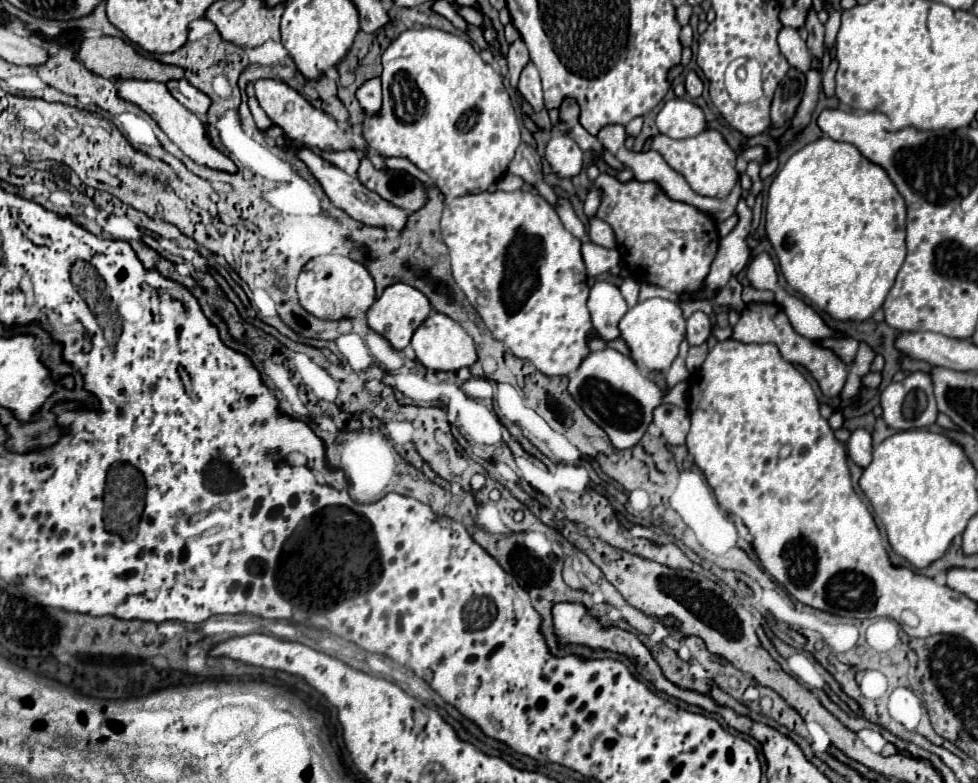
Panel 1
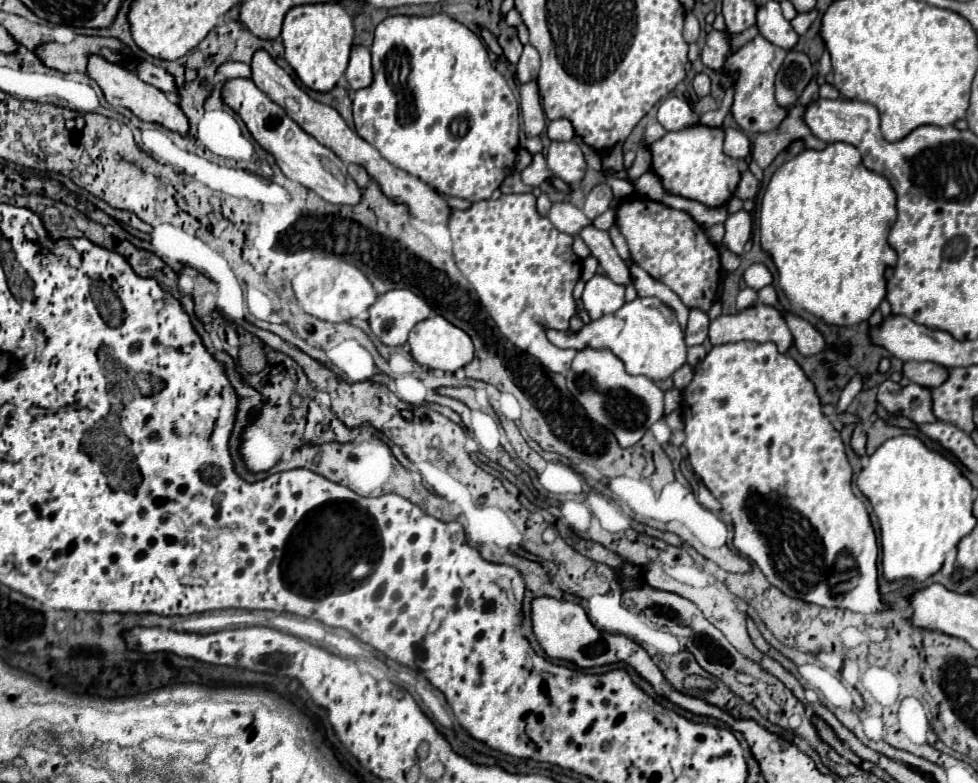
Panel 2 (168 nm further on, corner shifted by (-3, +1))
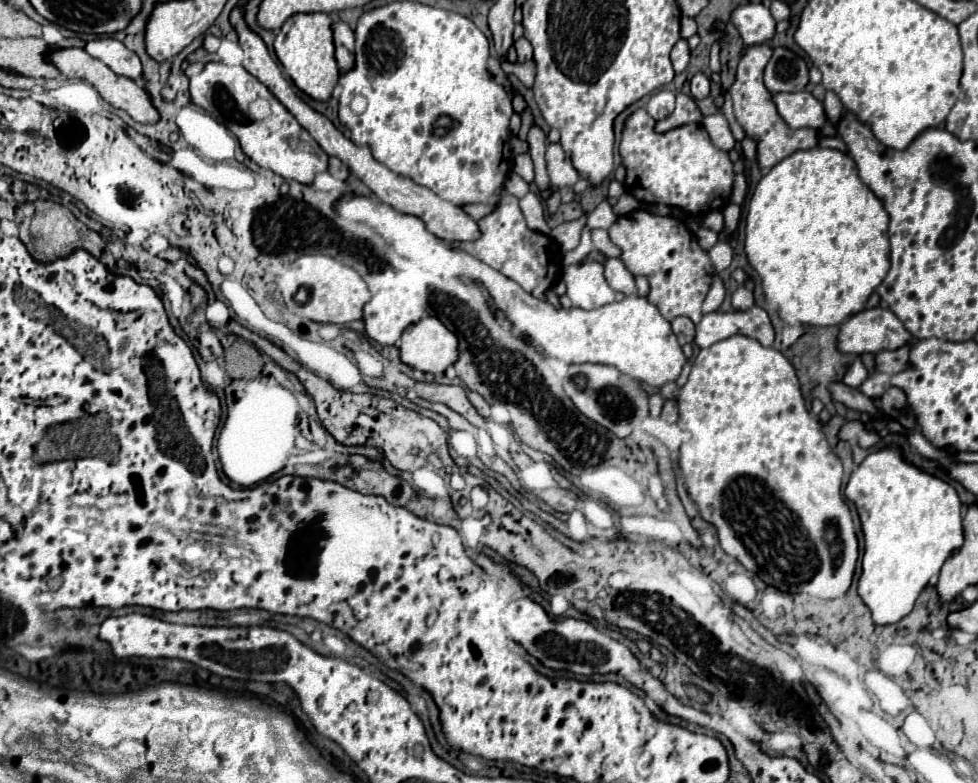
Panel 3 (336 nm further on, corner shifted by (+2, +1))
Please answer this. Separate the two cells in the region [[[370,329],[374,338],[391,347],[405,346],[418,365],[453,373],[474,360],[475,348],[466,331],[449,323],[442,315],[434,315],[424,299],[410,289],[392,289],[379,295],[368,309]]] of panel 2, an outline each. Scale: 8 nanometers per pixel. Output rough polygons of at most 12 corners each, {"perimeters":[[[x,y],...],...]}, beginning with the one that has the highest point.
{"perimeters":[[[410,289],[379,295],[368,313],[374,338],[406,347],[432,315]],[[442,315],[410,331],[418,365],[453,373],[474,360],[466,331]]]}

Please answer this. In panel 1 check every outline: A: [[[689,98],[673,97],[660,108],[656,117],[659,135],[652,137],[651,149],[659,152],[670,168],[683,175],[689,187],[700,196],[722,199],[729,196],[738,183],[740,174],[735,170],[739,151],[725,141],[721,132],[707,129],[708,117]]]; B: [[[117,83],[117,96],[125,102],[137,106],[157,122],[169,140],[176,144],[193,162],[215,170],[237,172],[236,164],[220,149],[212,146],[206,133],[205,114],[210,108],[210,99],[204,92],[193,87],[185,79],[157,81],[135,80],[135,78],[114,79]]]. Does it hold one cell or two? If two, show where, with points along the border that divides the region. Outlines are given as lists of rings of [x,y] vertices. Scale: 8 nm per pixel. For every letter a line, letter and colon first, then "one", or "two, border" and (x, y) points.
A: two, border (706, 128), (691, 137), (674, 138), (664, 133), (659, 133)
B: two, border (164, 82), (169, 93), (203, 121)

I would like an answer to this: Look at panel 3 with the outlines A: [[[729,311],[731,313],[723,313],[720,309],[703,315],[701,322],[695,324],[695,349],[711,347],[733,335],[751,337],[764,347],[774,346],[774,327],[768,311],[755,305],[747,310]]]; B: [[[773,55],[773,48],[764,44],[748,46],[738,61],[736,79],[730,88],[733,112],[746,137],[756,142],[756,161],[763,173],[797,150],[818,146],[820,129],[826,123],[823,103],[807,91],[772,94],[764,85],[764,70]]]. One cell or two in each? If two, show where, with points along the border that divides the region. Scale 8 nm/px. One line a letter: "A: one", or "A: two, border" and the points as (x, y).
A: one
B: two, border (772, 94), (770, 99), (776, 112), (788, 126), (810, 126), (818, 131)

